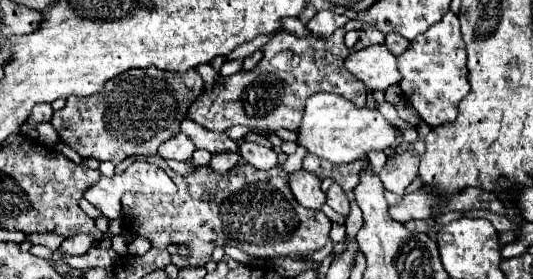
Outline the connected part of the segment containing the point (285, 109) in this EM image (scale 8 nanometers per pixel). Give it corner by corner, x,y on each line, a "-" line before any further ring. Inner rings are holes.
364,27
364,35
360,45
348,49
344,45
346,29
338,29
330,37
296,37
286,31
276,33
264,45
264,59
252,71
238,71
226,77
222,83
214,85
212,93
202,93
202,101
194,101
188,109
188,117
202,125
208,131
224,133
234,125
254,125
266,129
290,129
296,131
302,121
302,107
304,101
318,93
330,91
350,99
352,103
364,107
366,105
366,87
360,79
354,79
350,71
344,67
346,55
352,51
364,49
372,43
384,43
384,35
380,31
372,31

